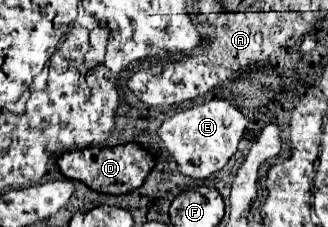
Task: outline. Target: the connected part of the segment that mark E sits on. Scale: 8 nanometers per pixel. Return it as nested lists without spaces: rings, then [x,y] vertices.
[[[210,100],[166,118],[158,128],[158,136],[164,142],[170,156],[176,160],[180,172],[184,176],[202,180],[226,166],[226,162],[234,156],[246,126],[248,118],[242,116],[242,112],[236,110],[236,106],[232,106],[226,100]]]

